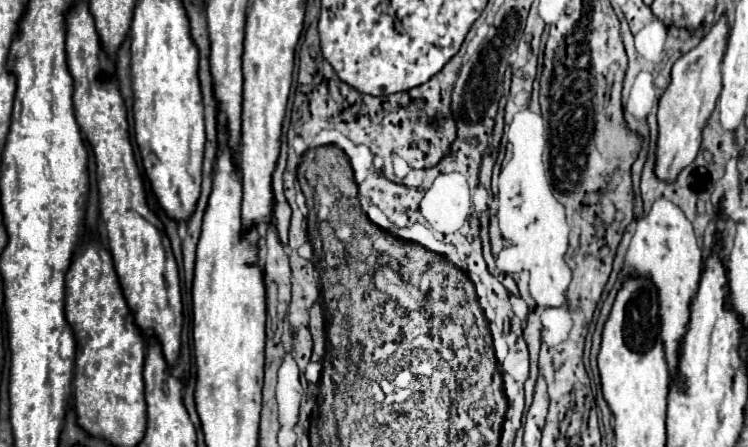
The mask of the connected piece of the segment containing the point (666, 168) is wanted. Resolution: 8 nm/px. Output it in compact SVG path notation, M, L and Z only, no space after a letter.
M722 17L700 45L682 55L672 67L672 81L664 91L658 105L658 141L656 141L656 165L654 173L660 181L674 181L678 173L688 167L702 143L702 129L716 107L716 99L722 87L722 57L728 45L728 23Z

